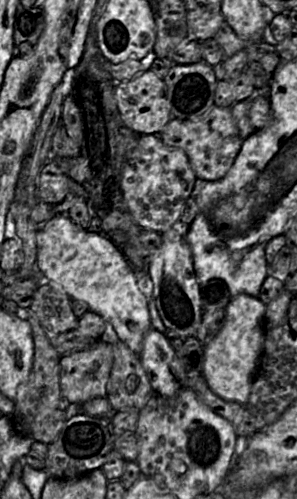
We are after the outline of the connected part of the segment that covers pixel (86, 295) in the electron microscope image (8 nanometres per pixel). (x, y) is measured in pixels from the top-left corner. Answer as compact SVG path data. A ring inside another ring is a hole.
M57 214L37 233L36 248L37 268L42 280L58 287L70 299L86 303L89 310L99 314L111 326L116 340L122 341L139 355L143 339L151 328L148 301L139 290L135 274L114 242L104 234L78 228L66 214Z

